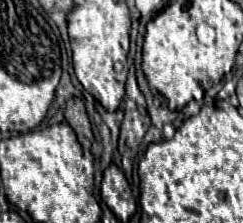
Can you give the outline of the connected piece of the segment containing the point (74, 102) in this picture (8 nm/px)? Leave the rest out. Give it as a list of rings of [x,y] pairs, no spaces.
[[[72,97],[66,101],[64,117],[68,125],[74,129],[82,147],[90,147],[94,141],[91,124],[83,101]]]

